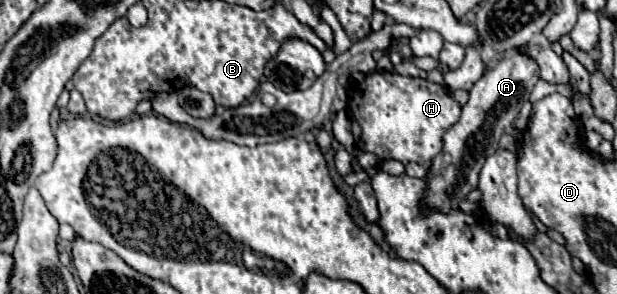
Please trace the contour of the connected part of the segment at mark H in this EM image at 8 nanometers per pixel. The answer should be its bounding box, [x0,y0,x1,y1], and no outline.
[348,71,460,165]

